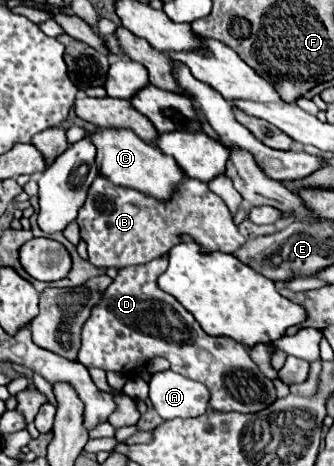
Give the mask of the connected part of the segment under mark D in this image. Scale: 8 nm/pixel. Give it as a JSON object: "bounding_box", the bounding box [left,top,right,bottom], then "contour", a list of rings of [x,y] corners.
{"bounding_box":[79,258,277,412],"contour":[[[155,258],[143,266],[121,268],[113,284],[105,290],[91,318],[83,326],[79,362],[87,368],[133,374],[133,370],[161,356],[169,360],[171,370],[205,384],[211,392],[209,406],[219,412],[259,412],[277,400],[275,384],[251,360],[241,344],[207,336],[207,332],[189,316],[173,296],[157,288],[157,276],[169,266],[167,258]]]}

